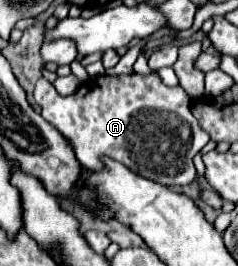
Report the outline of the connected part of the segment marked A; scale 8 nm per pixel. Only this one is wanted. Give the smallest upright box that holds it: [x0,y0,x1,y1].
[35,71,209,187]

